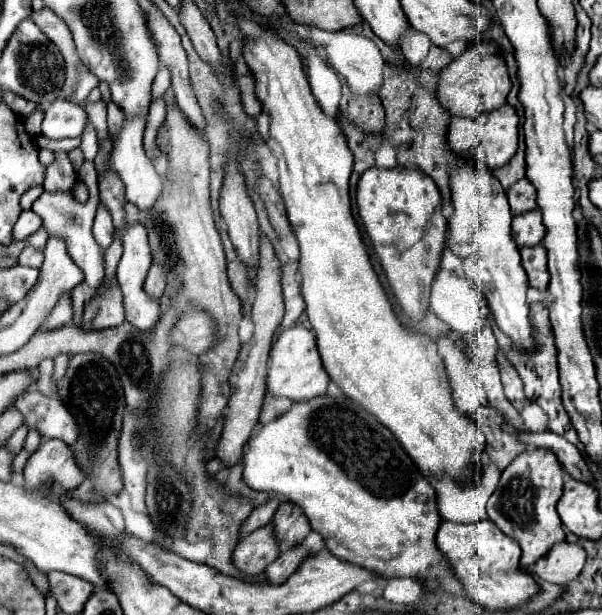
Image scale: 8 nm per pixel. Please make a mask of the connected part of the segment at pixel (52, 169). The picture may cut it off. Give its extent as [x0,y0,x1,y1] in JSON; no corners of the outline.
[44,151,74,191]

